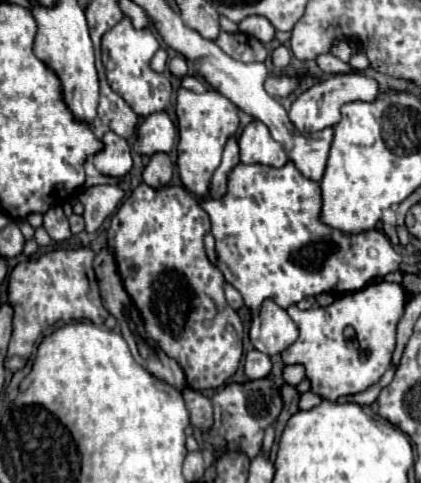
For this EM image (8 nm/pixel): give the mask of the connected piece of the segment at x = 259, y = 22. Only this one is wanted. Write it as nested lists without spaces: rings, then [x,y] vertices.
[[[247,16],[241,24],[239,24],[239,30],[249,34],[249,36],[255,36],[257,40],[261,42],[271,42],[273,36],[275,36],[275,28],[271,26],[271,22],[267,22],[267,18],[263,16]]]

